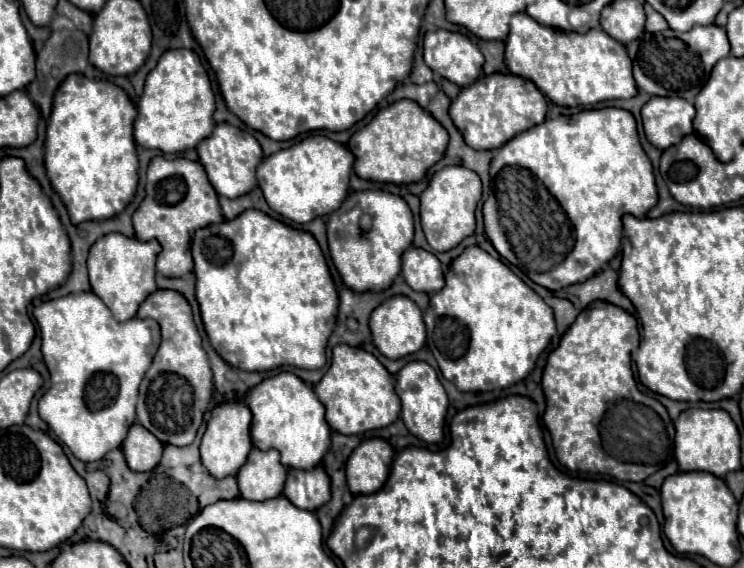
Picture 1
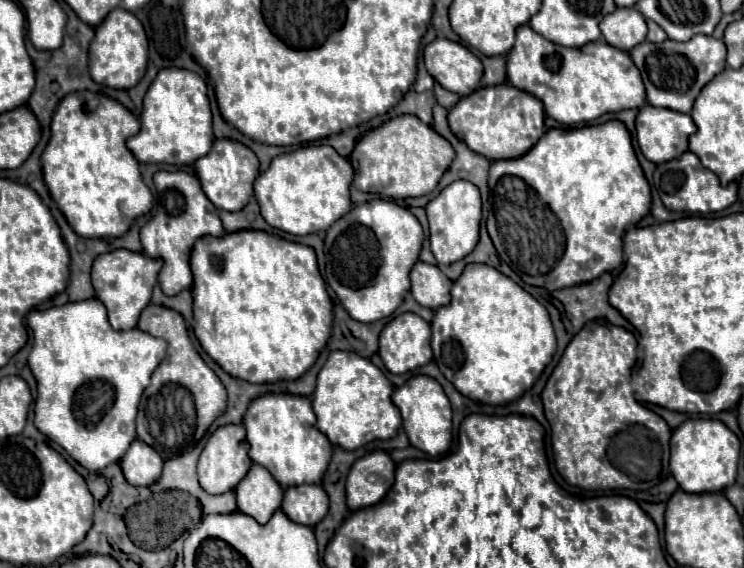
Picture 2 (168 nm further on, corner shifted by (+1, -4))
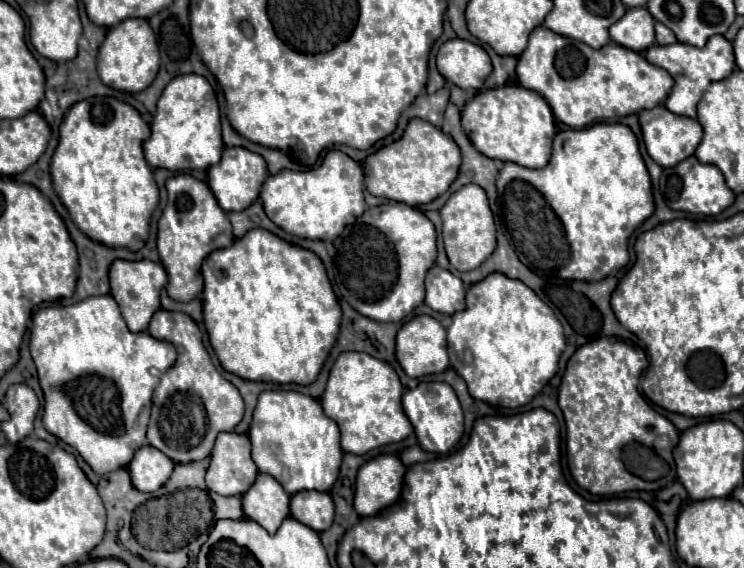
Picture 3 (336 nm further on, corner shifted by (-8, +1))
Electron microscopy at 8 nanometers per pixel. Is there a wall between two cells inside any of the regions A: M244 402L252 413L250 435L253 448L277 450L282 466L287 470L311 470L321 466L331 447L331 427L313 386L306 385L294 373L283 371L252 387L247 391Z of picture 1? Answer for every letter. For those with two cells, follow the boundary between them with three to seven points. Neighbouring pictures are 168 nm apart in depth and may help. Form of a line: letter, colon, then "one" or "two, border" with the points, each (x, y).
A: one

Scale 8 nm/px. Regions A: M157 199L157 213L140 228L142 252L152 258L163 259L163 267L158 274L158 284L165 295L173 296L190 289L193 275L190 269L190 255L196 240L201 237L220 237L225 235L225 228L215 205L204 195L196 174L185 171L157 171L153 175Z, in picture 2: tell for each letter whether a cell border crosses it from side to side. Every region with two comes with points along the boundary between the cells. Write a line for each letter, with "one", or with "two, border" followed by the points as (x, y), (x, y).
A: one

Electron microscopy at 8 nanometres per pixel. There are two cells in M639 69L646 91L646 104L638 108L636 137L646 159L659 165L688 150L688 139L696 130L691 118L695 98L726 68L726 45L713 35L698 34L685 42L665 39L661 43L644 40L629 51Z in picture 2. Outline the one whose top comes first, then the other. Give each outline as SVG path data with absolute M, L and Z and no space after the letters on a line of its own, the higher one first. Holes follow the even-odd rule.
M698 34L685 42L665 39L661 43L644 40L629 51L631 60L639 69L646 91L646 104L665 107L690 114L695 98L726 68L726 45L713 35Z
M643 104L638 108L636 116L636 137L639 147L646 159L659 165L670 159L679 158L679 155L688 150L688 139L696 130L691 114L673 111L665 107L655 107Z

